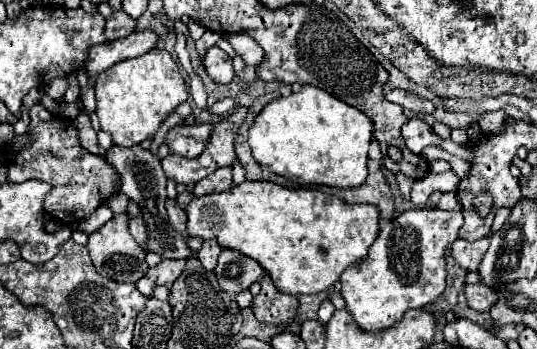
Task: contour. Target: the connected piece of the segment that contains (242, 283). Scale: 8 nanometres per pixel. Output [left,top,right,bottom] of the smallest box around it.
[215,250,265,296]

